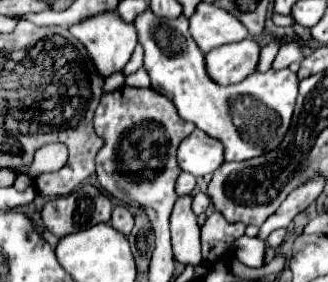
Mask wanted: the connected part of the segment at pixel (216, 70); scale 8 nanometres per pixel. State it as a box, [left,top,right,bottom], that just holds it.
[205,37,261,85]

